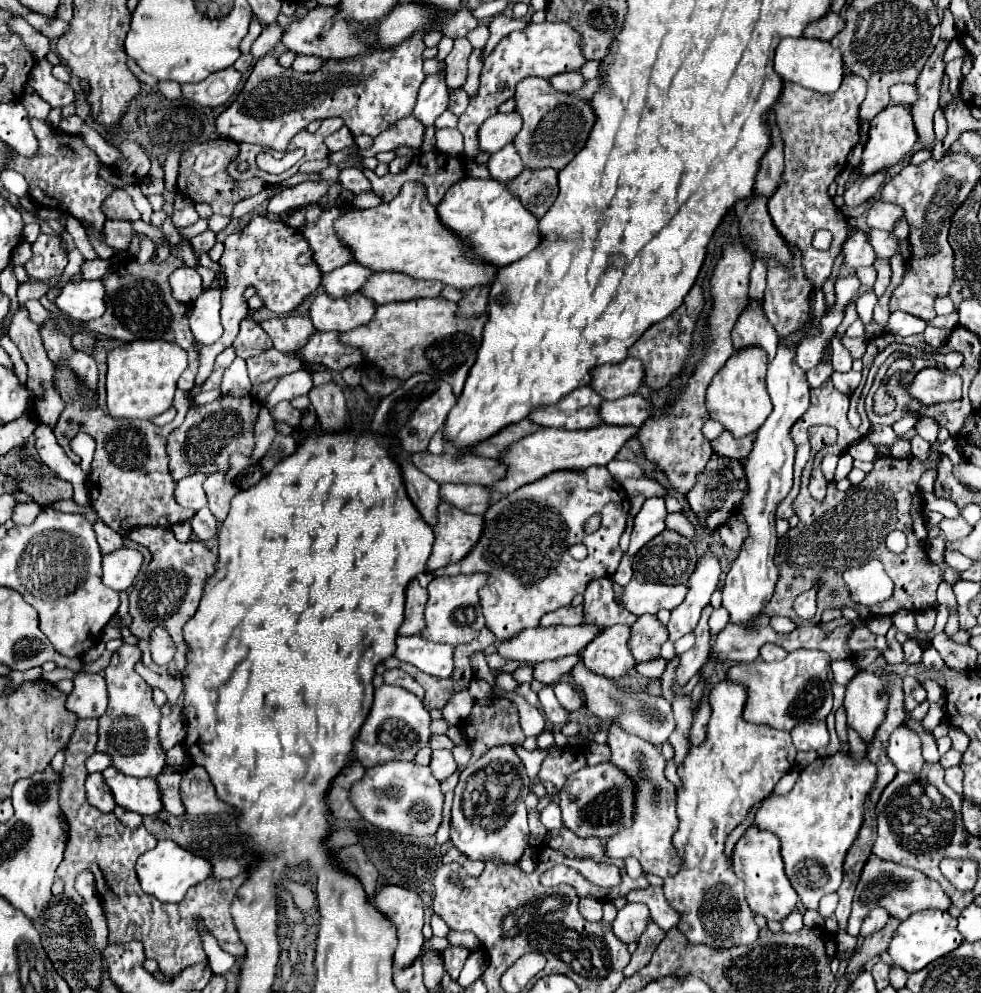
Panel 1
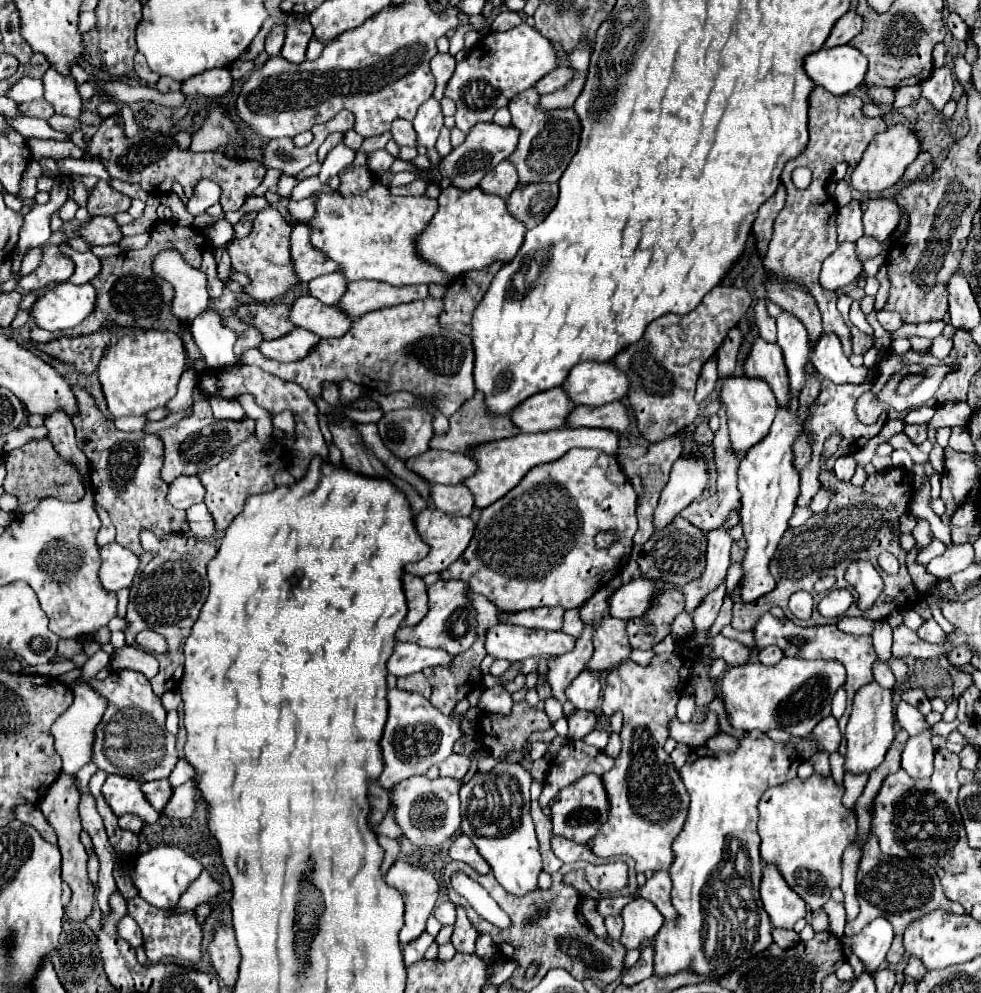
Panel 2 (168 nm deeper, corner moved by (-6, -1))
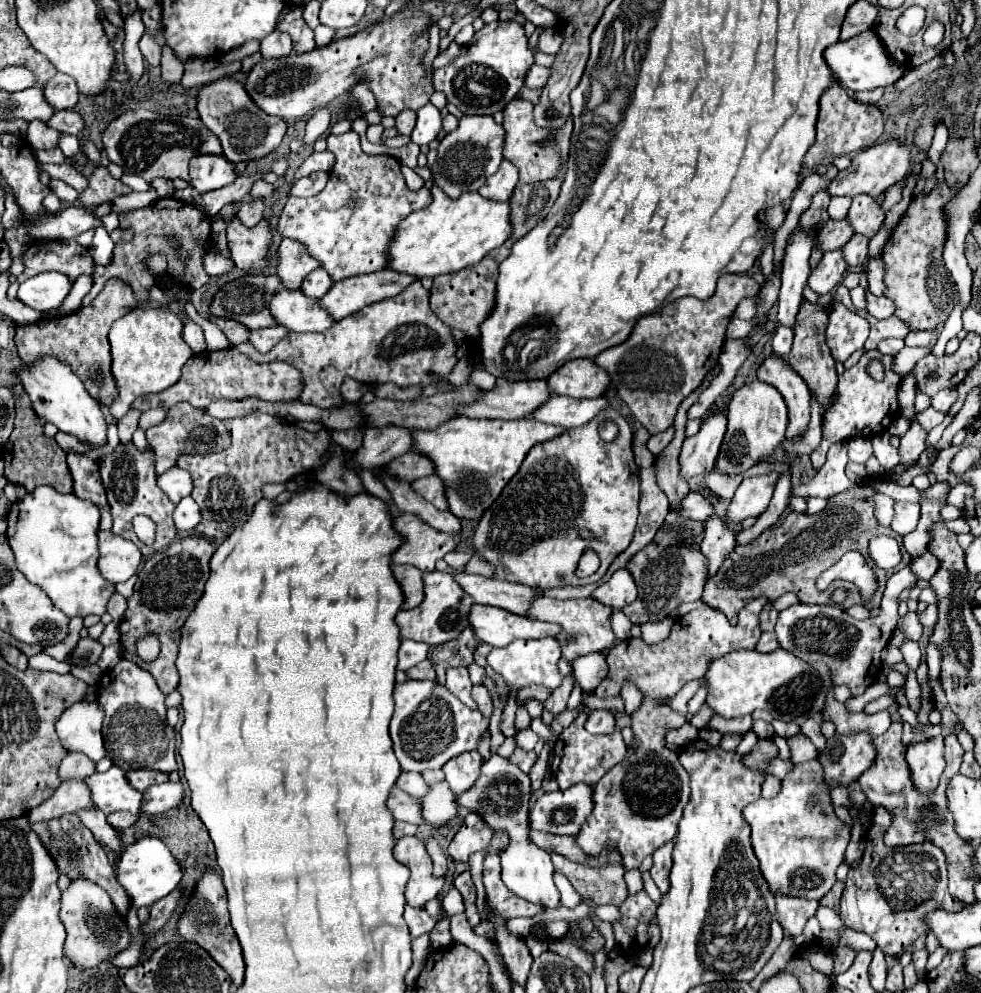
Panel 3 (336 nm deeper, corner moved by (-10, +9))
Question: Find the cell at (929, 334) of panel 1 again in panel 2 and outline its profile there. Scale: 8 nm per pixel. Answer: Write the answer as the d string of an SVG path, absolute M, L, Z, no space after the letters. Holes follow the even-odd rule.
M939 335L939 337L933 339L933 345L931 345L931 353L933 353L933 357L937 357L937 359L945 359L945 357L949 355L951 349L953 349L953 341L951 341L949 337Z

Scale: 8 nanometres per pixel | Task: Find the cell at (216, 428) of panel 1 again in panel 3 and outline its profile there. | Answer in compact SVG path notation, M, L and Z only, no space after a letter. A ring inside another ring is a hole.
M177 403L177 407L171 407L163 423L147 429L145 435L155 453L153 465L157 475L171 469L177 463L177 455L181 453L213 453L229 447L229 435L223 421L205 415L201 409L195 409L189 403Z

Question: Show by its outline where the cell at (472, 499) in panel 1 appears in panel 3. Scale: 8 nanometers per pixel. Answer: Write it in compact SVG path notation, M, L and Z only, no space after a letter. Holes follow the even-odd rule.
M429 475L429 477L421 477L417 481L411 483L413 491L419 493L425 501L433 503L437 509L445 511L447 503L445 503L445 485L441 483L441 479L437 475Z

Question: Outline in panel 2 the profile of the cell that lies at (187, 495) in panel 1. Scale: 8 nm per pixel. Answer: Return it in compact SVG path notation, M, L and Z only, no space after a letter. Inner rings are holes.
M177 477L169 485L169 503L175 509L189 509L195 503L201 503L205 499L205 487L201 485L199 477Z

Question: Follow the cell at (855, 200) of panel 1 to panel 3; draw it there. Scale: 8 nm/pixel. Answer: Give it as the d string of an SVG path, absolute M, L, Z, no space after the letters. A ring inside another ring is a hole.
M829 219L817 233L817 247L821 247L823 253L835 251L841 249L851 237L853 237L853 227L847 223L847 219L843 221Z

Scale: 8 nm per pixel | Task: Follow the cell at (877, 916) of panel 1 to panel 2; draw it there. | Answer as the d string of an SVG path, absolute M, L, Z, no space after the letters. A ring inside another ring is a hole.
M877 917L861 933L853 937L843 937L843 943L863 961L869 973L875 973L877 967L885 961L891 941L893 941L893 927L885 917Z

